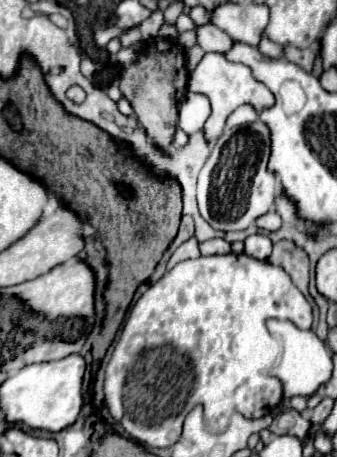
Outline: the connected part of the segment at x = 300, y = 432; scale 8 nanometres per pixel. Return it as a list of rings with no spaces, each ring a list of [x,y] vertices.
[[[288,407],[280,415],[274,417],[274,421],[270,425],[270,433],[274,433],[274,435],[294,435],[298,439],[304,439],[306,433],[308,433],[308,427],[310,427],[310,421],[304,419],[292,407]]]

